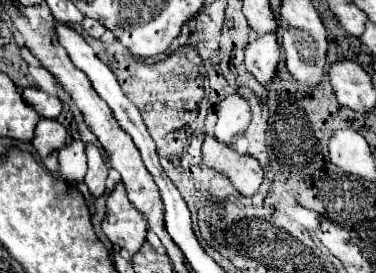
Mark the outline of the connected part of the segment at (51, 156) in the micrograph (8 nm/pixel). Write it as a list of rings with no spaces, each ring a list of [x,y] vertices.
[[[47,118],[39,120],[35,128],[33,146],[39,152],[47,170],[57,172],[57,152],[65,146],[65,142],[67,142],[67,128],[61,122]]]

